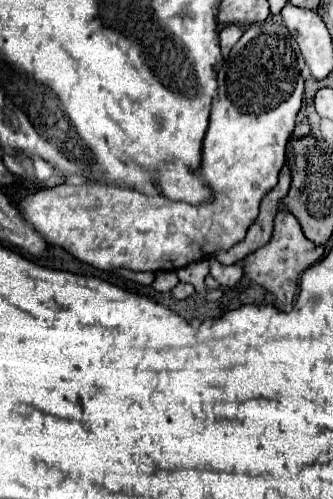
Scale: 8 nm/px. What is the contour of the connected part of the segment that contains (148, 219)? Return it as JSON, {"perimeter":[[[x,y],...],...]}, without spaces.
{"perimeter":[[[272,20],[248,26],[242,38],[230,50],[216,76],[218,94],[212,102],[210,124],[202,144],[202,174],[212,190],[212,198],[208,202],[194,206],[188,202],[170,200],[164,194],[142,194],[138,190],[120,188],[116,184],[86,182],[80,186],[60,184],[26,196],[20,204],[22,216],[34,228],[38,228],[38,232],[44,234],[50,244],[62,246],[74,258],[100,270],[180,270],[186,264],[206,258],[218,248],[228,250],[246,236],[248,226],[258,216],[258,204],[262,196],[276,186],[278,174],[284,166],[286,142],[294,130],[296,114],[304,94],[304,78],[300,74],[302,64],[296,58],[300,58],[300,52],[288,28]]]}

